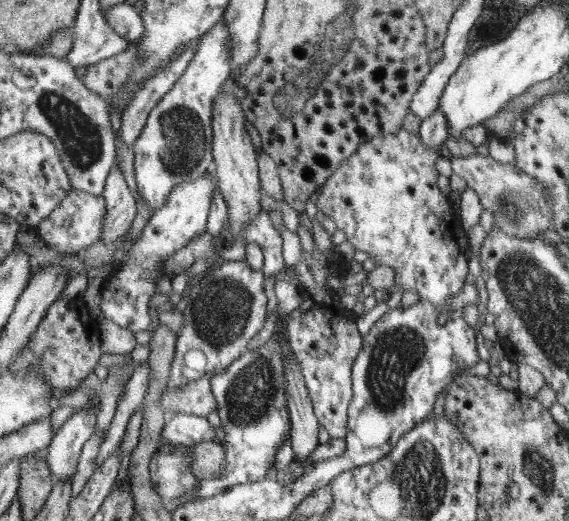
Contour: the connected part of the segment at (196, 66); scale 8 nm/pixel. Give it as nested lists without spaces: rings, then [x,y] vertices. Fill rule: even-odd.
[[[221,20],[197,39],[197,48],[181,78],[149,113],[133,145],[137,191],[153,211],[165,206],[175,187],[193,181],[212,168],[214,97],[230,78],[231,32]]]

